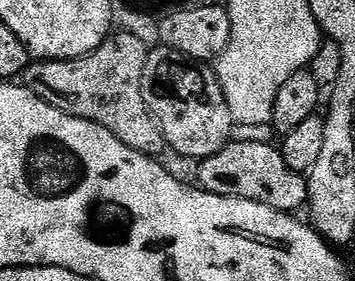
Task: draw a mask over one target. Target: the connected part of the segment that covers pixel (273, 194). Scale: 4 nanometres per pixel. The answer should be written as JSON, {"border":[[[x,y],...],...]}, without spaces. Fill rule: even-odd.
{"border":[[[229,141],[221,151],[211,155],[209,159],[199,160],[197,167],[200,168],[196,171],[197,180],[195,179],[195,182],[203,190],[215,195],[258,201],[262,205],[270,205],[270,209],[278,209],[289,213],[299,212],[299,207],[303,208],[308,202],[307,178],[301,172],[292,171],[290,165],[286,165],[286,161],[272,143],[255,143],[254,141],[237,143]]]}

